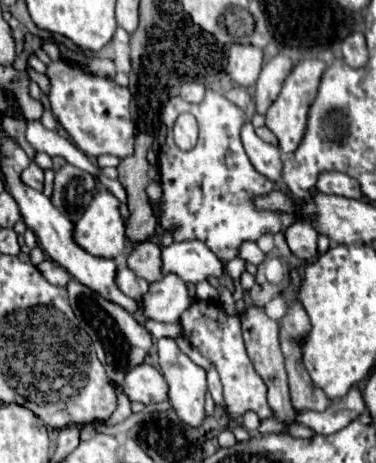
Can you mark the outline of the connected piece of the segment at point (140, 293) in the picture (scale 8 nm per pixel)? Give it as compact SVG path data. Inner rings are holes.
M123 268L123 270L117 270L117 286L121 288L121 292L129 298L135 298L137 302L141 302L141 298L145 296L145 292L149 290L149 282L135 276L133 270L129 268Z

